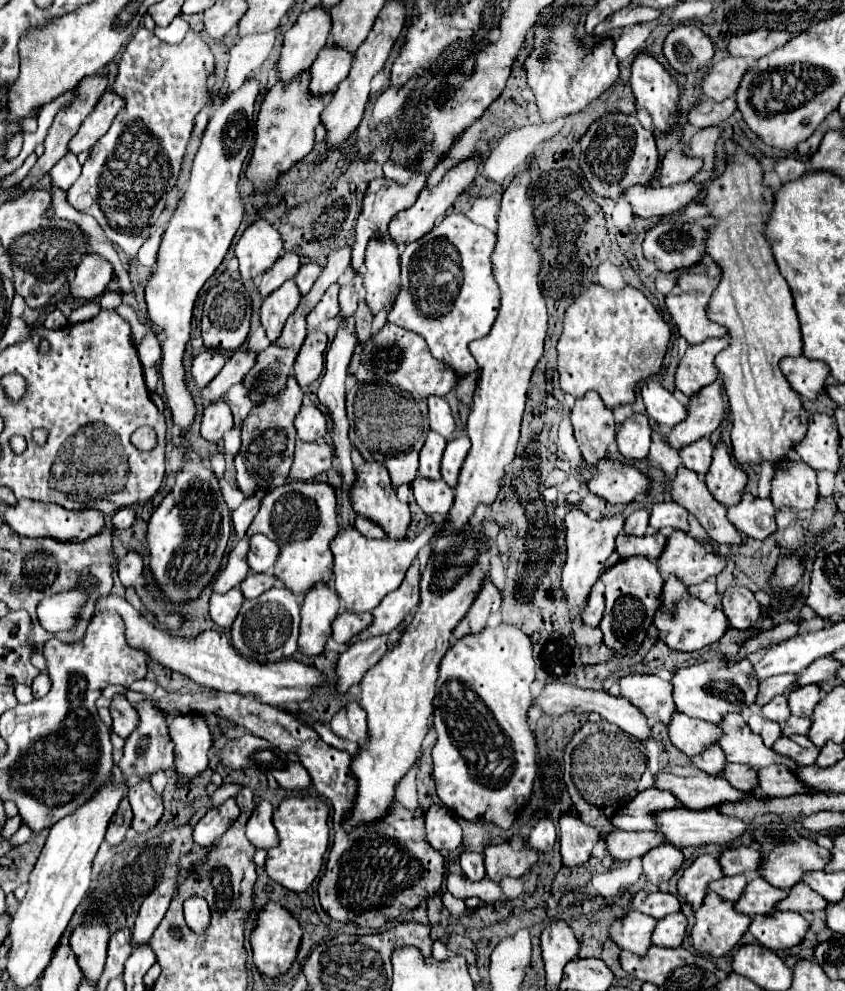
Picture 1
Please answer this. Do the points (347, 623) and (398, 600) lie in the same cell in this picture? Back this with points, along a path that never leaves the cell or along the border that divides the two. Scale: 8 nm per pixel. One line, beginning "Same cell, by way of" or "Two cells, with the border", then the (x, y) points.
Two cells, with the border (349, 643), (349, 641), (361, 635), (366, 628), (372, 625), (374, 621), (372, 612)

